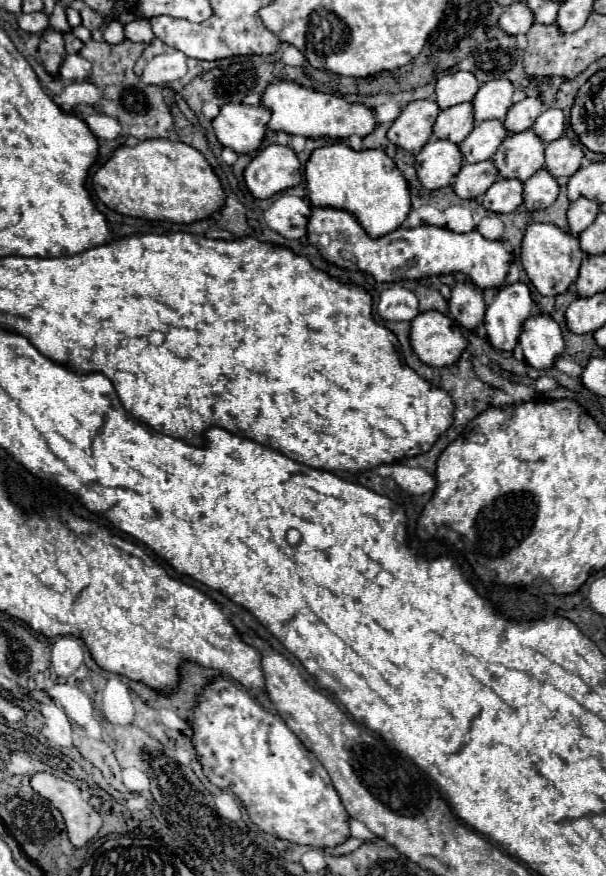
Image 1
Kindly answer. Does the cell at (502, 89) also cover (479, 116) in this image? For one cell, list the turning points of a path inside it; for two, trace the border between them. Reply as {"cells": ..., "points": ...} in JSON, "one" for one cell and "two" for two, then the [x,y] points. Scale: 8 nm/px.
{"cells":"one","points":[[486,97]]}

